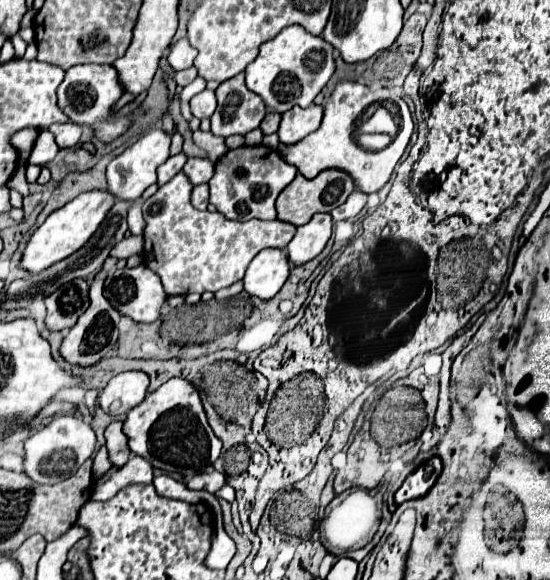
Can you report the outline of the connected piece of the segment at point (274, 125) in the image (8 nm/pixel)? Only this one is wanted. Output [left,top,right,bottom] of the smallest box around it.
[259,112,281,134]

